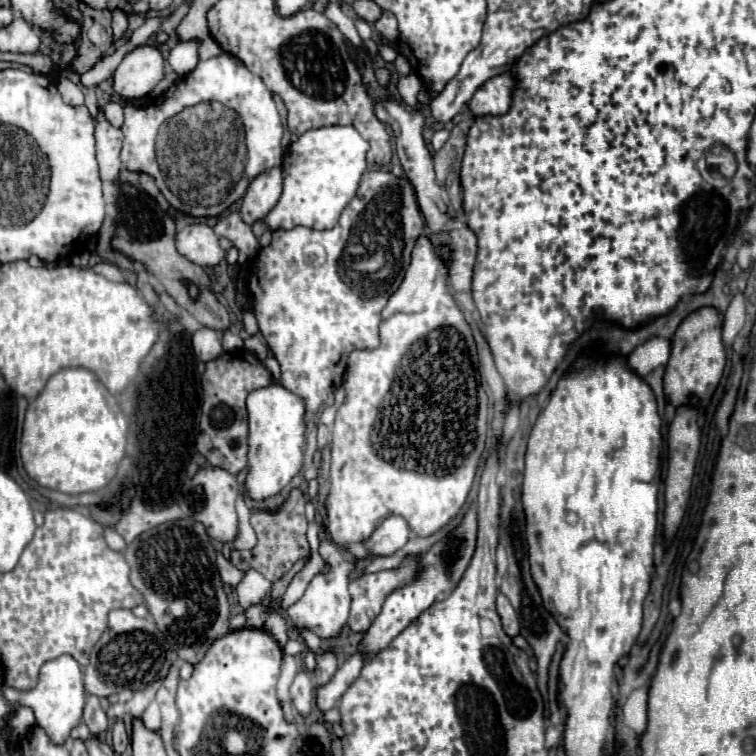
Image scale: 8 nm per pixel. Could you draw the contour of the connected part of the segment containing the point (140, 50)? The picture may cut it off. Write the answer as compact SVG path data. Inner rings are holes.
M138 46L124 56L114 74L114 92L122 98L146 96L166 74L166 60L158 46Z

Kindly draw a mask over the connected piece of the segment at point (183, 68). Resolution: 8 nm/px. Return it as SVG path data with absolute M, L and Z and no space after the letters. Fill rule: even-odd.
M176 45L168 58L168 64L172 66L172 70L180 76L186 76L188 72L192 72L198 62L198 47L185 47L185 45Z

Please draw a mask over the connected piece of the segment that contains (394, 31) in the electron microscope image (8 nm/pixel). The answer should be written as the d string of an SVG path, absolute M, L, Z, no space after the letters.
M384 12L382 14L382 18L376 22L376 30L380 32L380 34L384 34L388 40L398 40L398 26L396 26L396 18L392 16L392 14L388 14L388 12Z

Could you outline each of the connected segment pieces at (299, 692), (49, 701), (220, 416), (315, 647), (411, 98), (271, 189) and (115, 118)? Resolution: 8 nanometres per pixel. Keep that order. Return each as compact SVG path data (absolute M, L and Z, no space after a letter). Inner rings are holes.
M298 672L294 682L292 682L292 688L290 688L290 694L292 694L292 704L296 708L296 712L302 716L302 718L308 718L312 708L314 708L314 684L312 684L312 678L308 672Z
M60 656L48 660L40 670L40 680L30 692L16 692L14 688L2 688L2 696L14 706L30 706L36 716L38 728L42 728L54 744L64 744L70 738L70 730L80 724L82 710L86 702L84 694L84 674L80 664L72 656Z
M246 348L232 352L222 352L216 360L206 364L202 376L202 418L200 434L196 438L196 450L208 460L212 468L224 468L230 474L238 474L248 466L248 414L246 414L246 396L256 390L272 384L270 372L264 364Z
M300 630L300 636L306 640L306 644L308 644L308 648L314 652L314 654L324 654L324 648L322 648L322 642L320 642L320 638L316 636L316 634L312 634L310 630Z
M414 72L408 74L408 76L404 76L404 78L400 78L398 90L400 90L400 96L402 96L402 100L404 100L406 106L410 106L410 108L418 106L416 96L420 92L420 86L422 86L422 82L420 82L418 74L414 74Z
M272 168L260 176L256 176L250 186L248 192L242 200L242 208L240 208L240 216L246 224L254 224L258 220L262 220L280 200L282 194L282 170L280 168Z
M108 102L108 104L104 106L104 114L106 114L108 122L112 122L112 126L116 126L116 128L120 128L120 126L122 126L122 114L124 114L122 104Z

